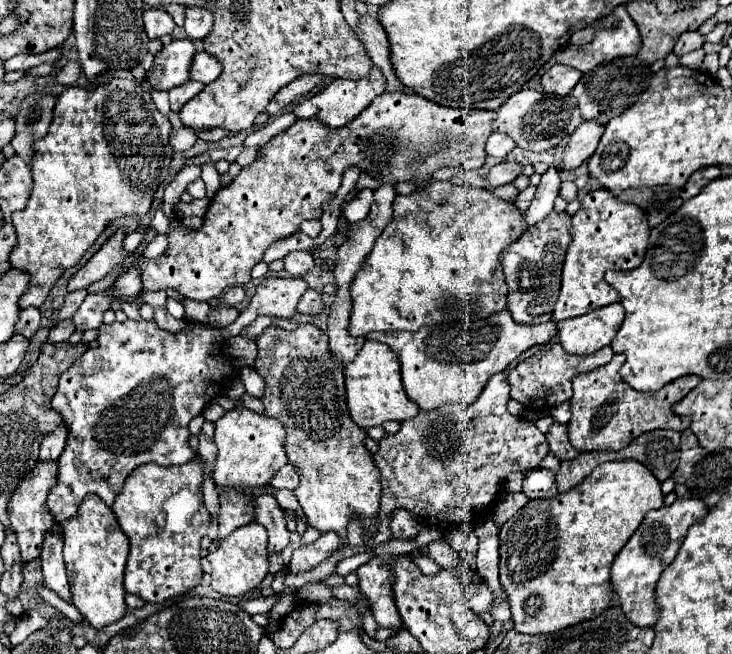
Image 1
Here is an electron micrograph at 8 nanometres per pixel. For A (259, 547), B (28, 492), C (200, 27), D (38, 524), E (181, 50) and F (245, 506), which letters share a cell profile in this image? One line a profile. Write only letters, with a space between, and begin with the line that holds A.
A
B D
C
E
F

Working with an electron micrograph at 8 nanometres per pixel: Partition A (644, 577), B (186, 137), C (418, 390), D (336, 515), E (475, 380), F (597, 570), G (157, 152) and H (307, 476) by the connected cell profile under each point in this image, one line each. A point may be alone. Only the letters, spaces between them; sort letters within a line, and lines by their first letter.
A
B
C E
D H
F
G

